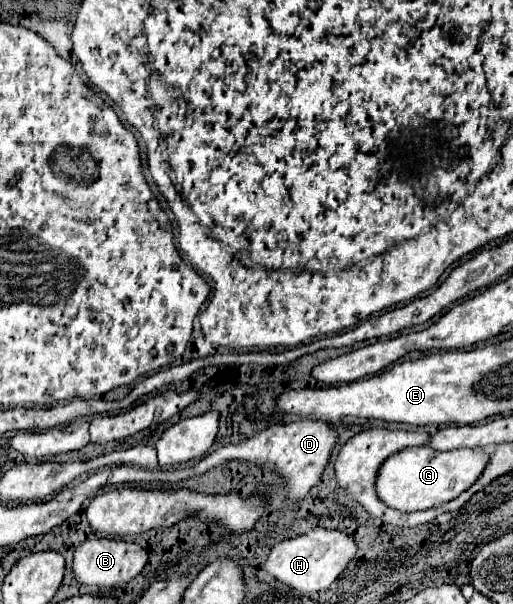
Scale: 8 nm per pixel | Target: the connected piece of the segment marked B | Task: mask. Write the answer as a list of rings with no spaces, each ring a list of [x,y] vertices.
[[[94,538],[94,540],[86,540],[84,544],[80,544],[76,548],[76,552],[74,552],[74,576],[80,582],[92,584],[92,586],[104,586],[104,588],[124,586],[126,582],[130,582],[134,576],[140,574],[146,560],[148,560],[148,552],[140,544],[124,542],[124,540]]]

